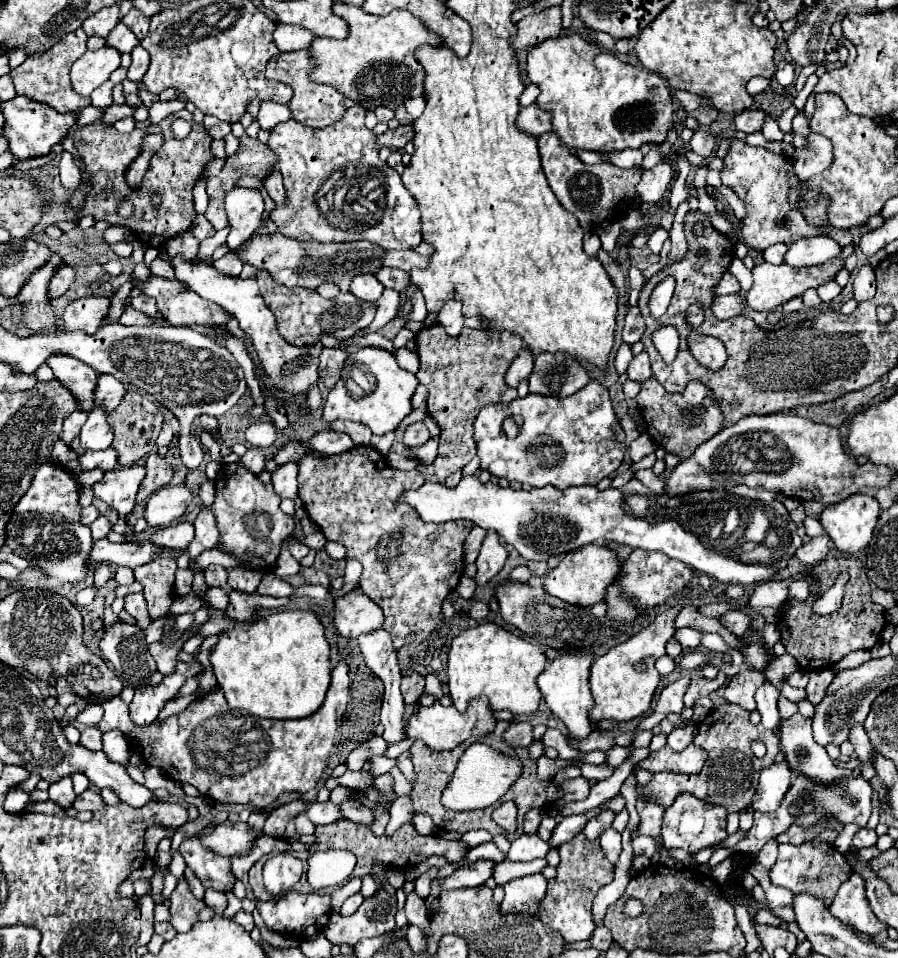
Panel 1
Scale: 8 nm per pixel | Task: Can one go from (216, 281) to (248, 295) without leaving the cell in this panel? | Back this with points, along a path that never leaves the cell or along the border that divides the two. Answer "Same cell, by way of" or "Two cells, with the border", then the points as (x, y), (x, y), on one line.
Same cell, by way of (232, 292)

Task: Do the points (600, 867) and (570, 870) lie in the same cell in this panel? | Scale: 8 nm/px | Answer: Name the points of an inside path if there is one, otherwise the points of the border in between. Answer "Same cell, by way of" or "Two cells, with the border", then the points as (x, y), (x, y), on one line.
Same cell, by way of (591, 867)

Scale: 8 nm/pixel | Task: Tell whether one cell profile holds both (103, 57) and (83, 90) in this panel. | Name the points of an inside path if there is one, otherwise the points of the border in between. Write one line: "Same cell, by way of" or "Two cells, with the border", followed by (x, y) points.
Same cell, by way of (89, 74)

